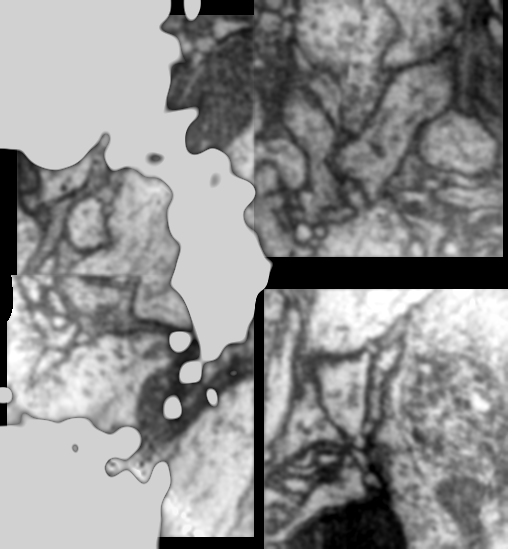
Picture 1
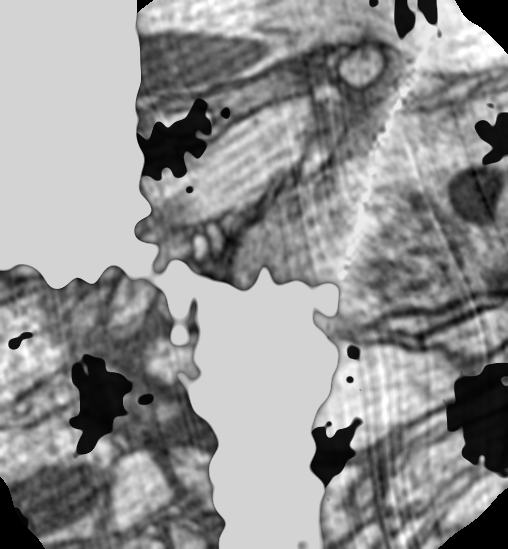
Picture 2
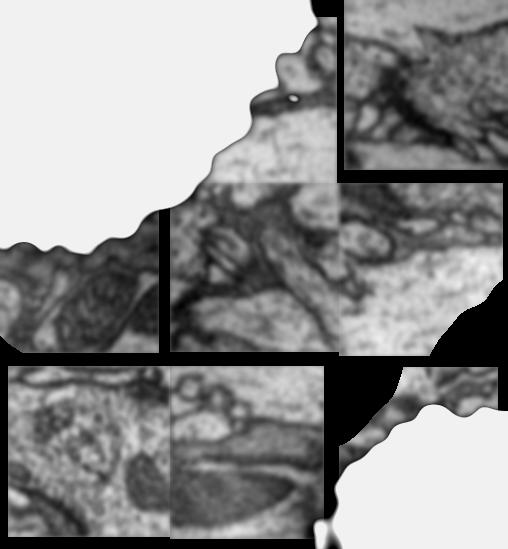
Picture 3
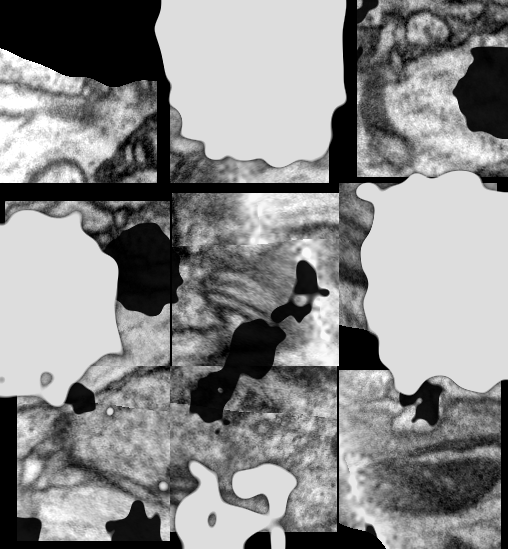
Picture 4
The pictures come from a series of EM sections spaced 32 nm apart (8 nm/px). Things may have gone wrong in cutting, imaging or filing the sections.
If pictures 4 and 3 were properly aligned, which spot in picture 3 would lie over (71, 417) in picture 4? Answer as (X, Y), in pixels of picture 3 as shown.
(414, 68)

